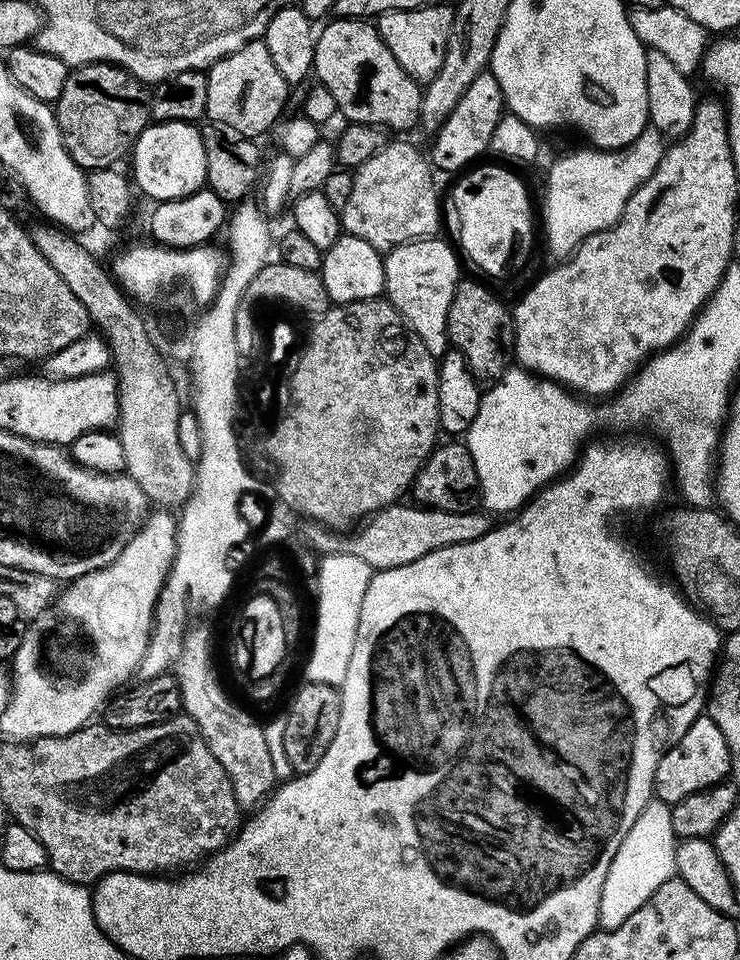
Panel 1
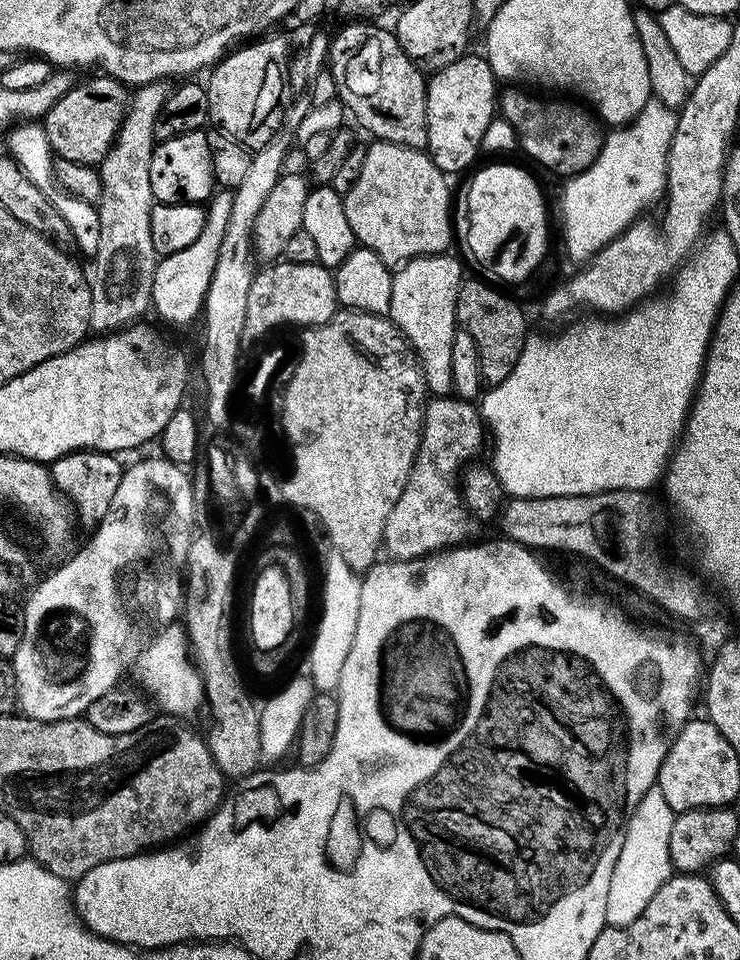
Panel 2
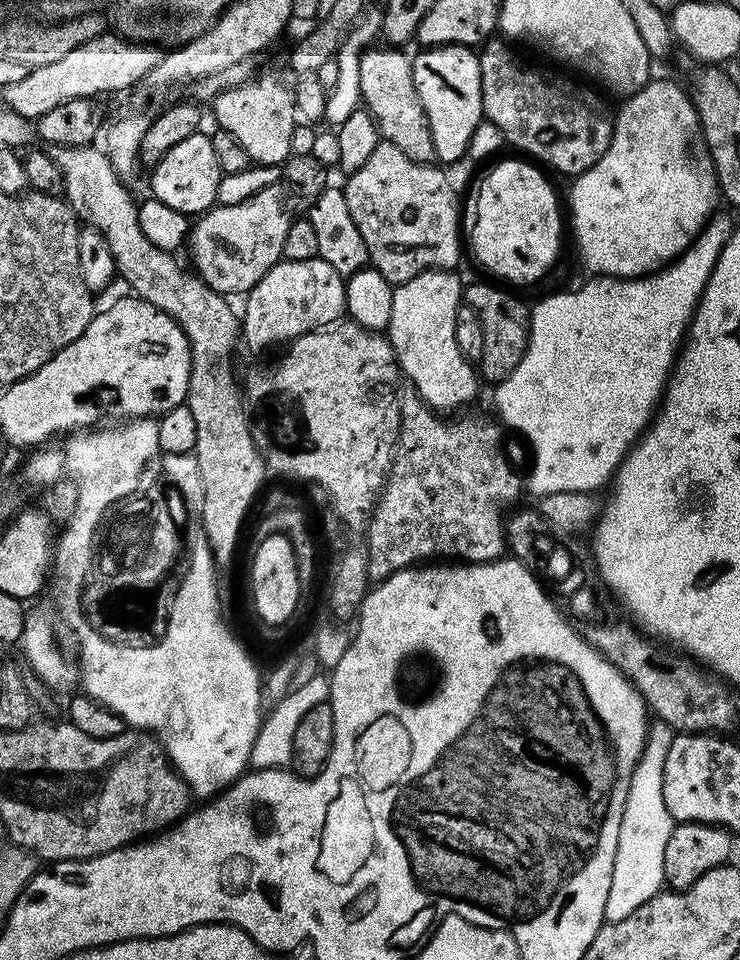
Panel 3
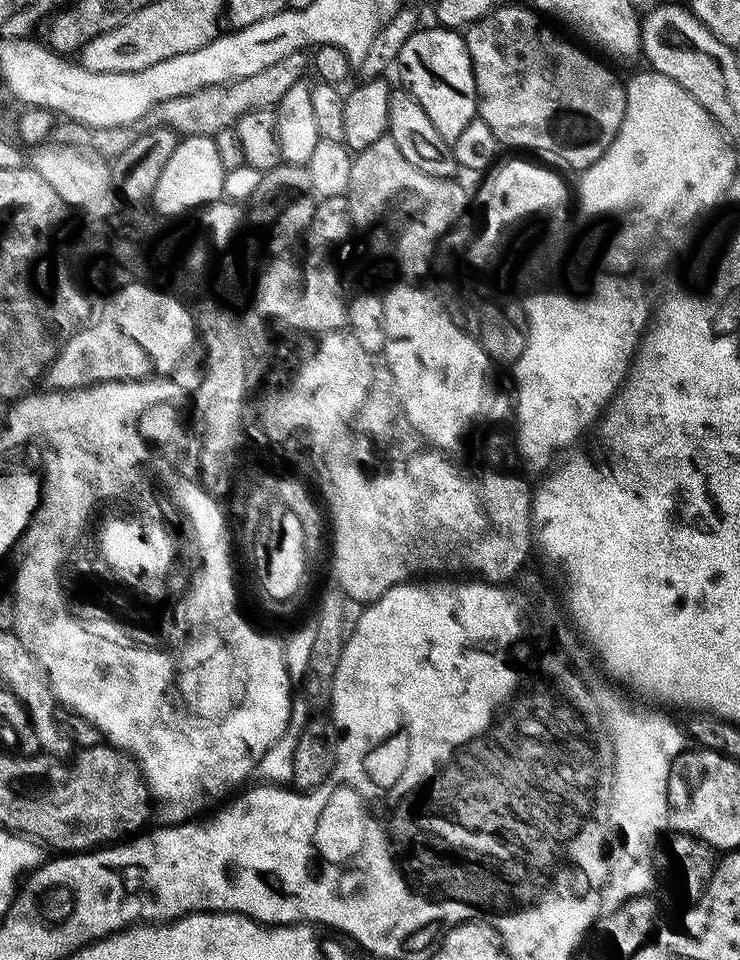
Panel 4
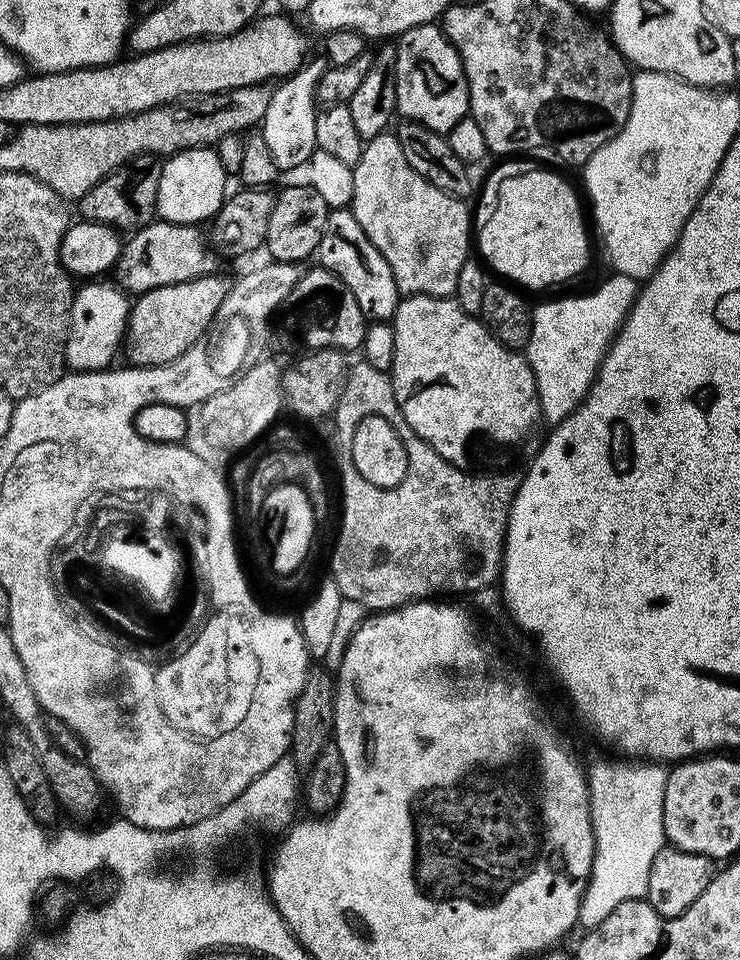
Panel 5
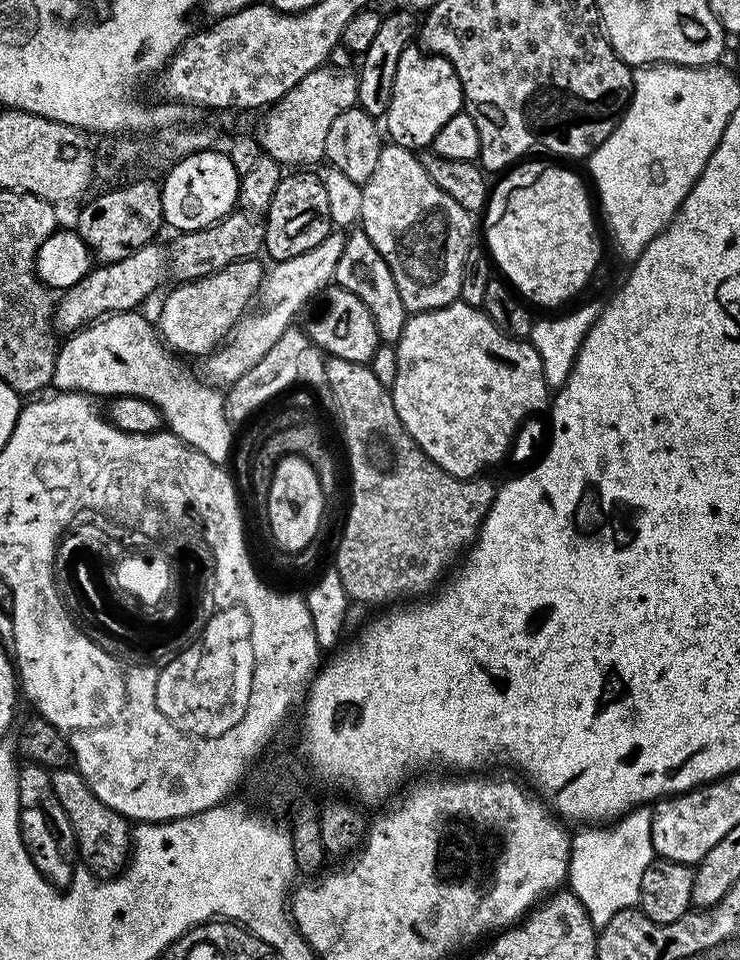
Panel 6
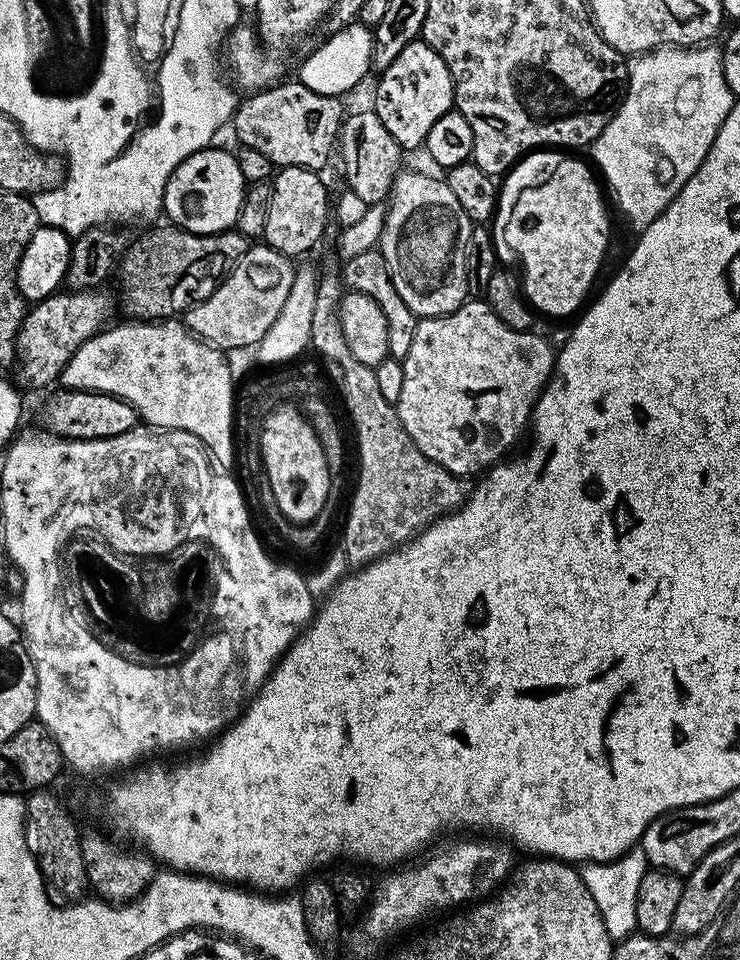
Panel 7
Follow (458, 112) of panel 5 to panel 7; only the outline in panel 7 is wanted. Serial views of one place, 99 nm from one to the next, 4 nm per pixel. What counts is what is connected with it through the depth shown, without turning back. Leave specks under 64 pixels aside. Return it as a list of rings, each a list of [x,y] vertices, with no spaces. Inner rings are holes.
[[[417,38],[411,40],[406,50],[402,50],[402,54],[398,54],[398,58],[394,58],[394,62],[390,62],[390,66],[386,66],[379,76],[380,81],[376,84],[374,111],[378,114],[378,118],[382,118],[382,126],[390,130],[394,142],[398,142],[401,149],[419,149],[423,145],[426,134],[430,134],[430,126],[434,126],[434,122],[438,122],[442,114],[453,111],[454,108],[452,79],[450,70],[446,70],[446,62],[442,62],[442,58],[438,58],[436,51],[424,43],[423,39]]]

